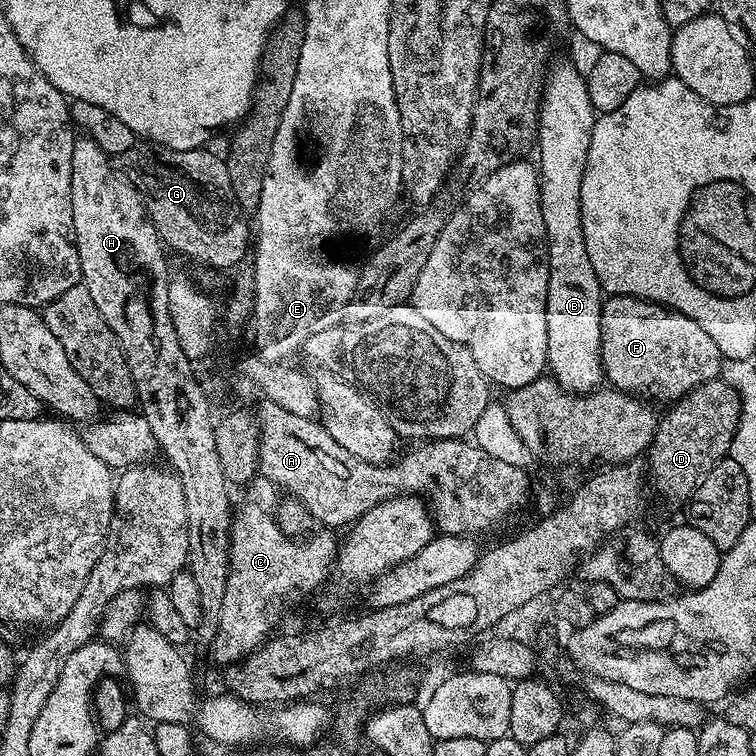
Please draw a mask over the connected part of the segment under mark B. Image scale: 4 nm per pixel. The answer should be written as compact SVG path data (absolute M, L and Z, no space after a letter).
M563 58L547 69L544 91L540 98L540 125L536 131L535 147L540 148L538 175L540 177L540 205L546 241L548 285L546 286L546 350L552 379L560 383L565 392L587 394L601 387L605 379L600 364L600 310L602 289L594 266L590 266L590 254L586 254L586 238L582 234L582 178L586 170L586 158L590 154L590 138L596 125L597 110L590 102L588 81L573 66L571 59Z

